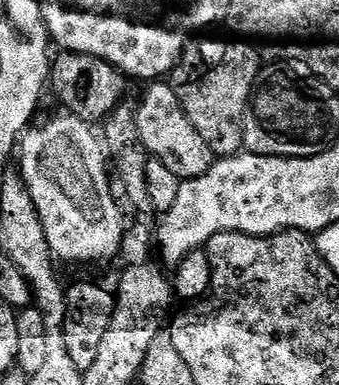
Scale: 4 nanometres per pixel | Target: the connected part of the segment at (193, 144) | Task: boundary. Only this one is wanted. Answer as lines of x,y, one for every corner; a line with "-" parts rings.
153,82
148,85
141,105
136,105
139,138
143,138
143,146
150,157
156,158
171,170
179,179
190,180
207,174
214,167
213,151
203,142
199,130
191,126
191,118
179,106
179,98
175,98
172,83

